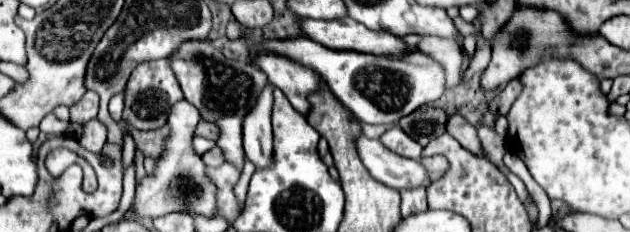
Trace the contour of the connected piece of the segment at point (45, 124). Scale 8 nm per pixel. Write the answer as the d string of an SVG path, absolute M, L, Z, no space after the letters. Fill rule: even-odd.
M56 115L44 117L44 121L40 123L40 131L50 133L50 135L62 135L68 131L68 125L70 125L68 121L60 121L60 119L56 119Z

